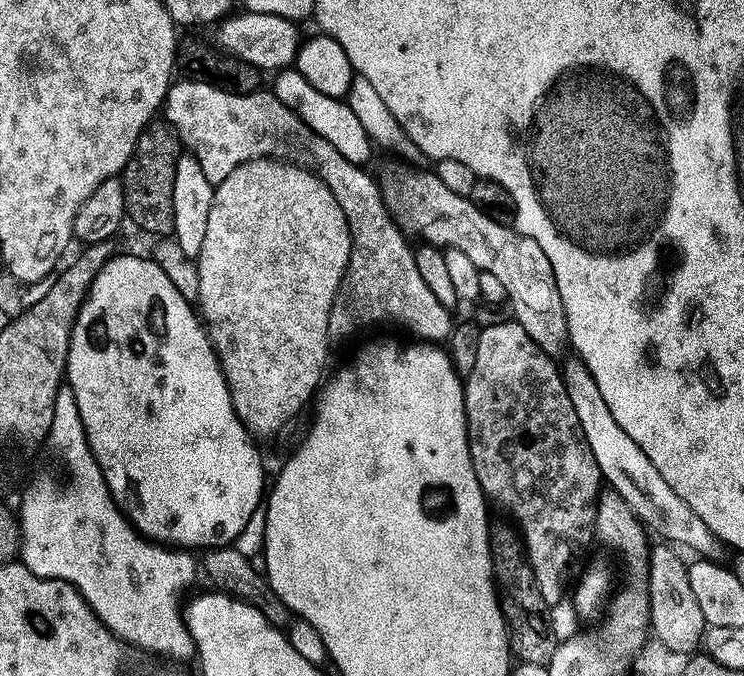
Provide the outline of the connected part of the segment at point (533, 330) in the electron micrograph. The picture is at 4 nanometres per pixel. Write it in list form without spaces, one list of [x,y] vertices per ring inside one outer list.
[[[408,171],[412,172],[388,172],[378,180],[384,204],[392,213],[396,223],[409,237],[421,236],[419,238],[421,241],[434,244],[441,250],[450,248],[462,250],[466,254],[466,258],[470,258],[470,262],[474,262],[477,270],[494,274],[494,278],[498,278],[498,282],[502,282],[502,286],[506,286],[507,303],[512,304],[513,313],[511,312],[511,315],[522,326],[522,330],[526,330],[526,334],[530,334],[530,338],[534,338],[534,342],[546,355],[553,358],[563,357],[565,355],[564,347],[567,349],[570,344],[566,310],[562,306],[562,298],[556,289],[556,279],[554,270],[550,266],[550,258],[546,258],[546,254],[542,254],[542,246],[538,246],[538,242],[534,242],[534,238],[524,236],[516,231],[515,227],[508,225],[507,228],[506,225],[500,224],[504,222],[483,212],[471,198],[462,194],[454,194],[454,190],[448,189],[446,182],[442,182],[436,177],[435,171]]]

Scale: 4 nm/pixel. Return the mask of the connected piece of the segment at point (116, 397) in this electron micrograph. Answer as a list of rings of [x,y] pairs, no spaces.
[[[116,254],[105,262],[102,270],[98,270],[94,282],[88,288],[88,297],[80,307],[78,318],[72,324],[66,384],[74,390],[74,398],[78,402],[78,414],[82,414],[82,426],[90,450],[96,459],[96,465],[104,473],[104,480],[108,484],[109,492],[112,493],[112,499],[116,501],[120,511],[126,514],[132,527],[152,542],[167,542],[169,545],[190,550],[223,548],[235,541],[236,536],[246,526],[247,519],[254,515],[256,508],[261,507],[262,497],[266,492],[266,480],[264,484],[264,468],[260,465],[260,452],[256,449],[257,441],[245,428],[236,412],[228,383],[220,368],[220,359],[212,349],[212,342],[208,339],[205,325],[197,309],[186,298],[182,298],[182,294],[178,294],[174,282],[170,282],[170,278],[156,265],[156,261],[147,255],[144,256]]]

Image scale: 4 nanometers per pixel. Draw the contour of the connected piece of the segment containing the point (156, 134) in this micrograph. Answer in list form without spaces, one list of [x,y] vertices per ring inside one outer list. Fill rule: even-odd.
[[[153,119],[139,135],[120,181],[124,192],[124,205],[127,219],[156,238],[172,236],[174,228],[173,184],[177,159],[182,155],[179,136],[171,125],[163,119]]]

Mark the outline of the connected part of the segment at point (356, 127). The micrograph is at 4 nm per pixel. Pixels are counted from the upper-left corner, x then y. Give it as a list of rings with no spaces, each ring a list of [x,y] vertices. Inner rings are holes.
[[[295,67],[275,73],[274,80],[274,94],[278,102],[282,102],[282,106],[298,114],[298,118],[302,118],[302,122],[306,122],[306,126],[310,126],[314,134],[322,134],[322,138],[326,138],[326,142],[330,142],[330,146],[334,146],[334,150],[342,154],[342,158],[361,166],[367,165],[367,160],[374,153],[374,145],[366,130],[362,130],[362,122],[358,122],[354,110],[350,110],[347,102],[338,96],[322,94],[322,90],[314,90],[314,86],[310,86],[310,82],[306,82],[306,78],[302,78],[302,74]]]

